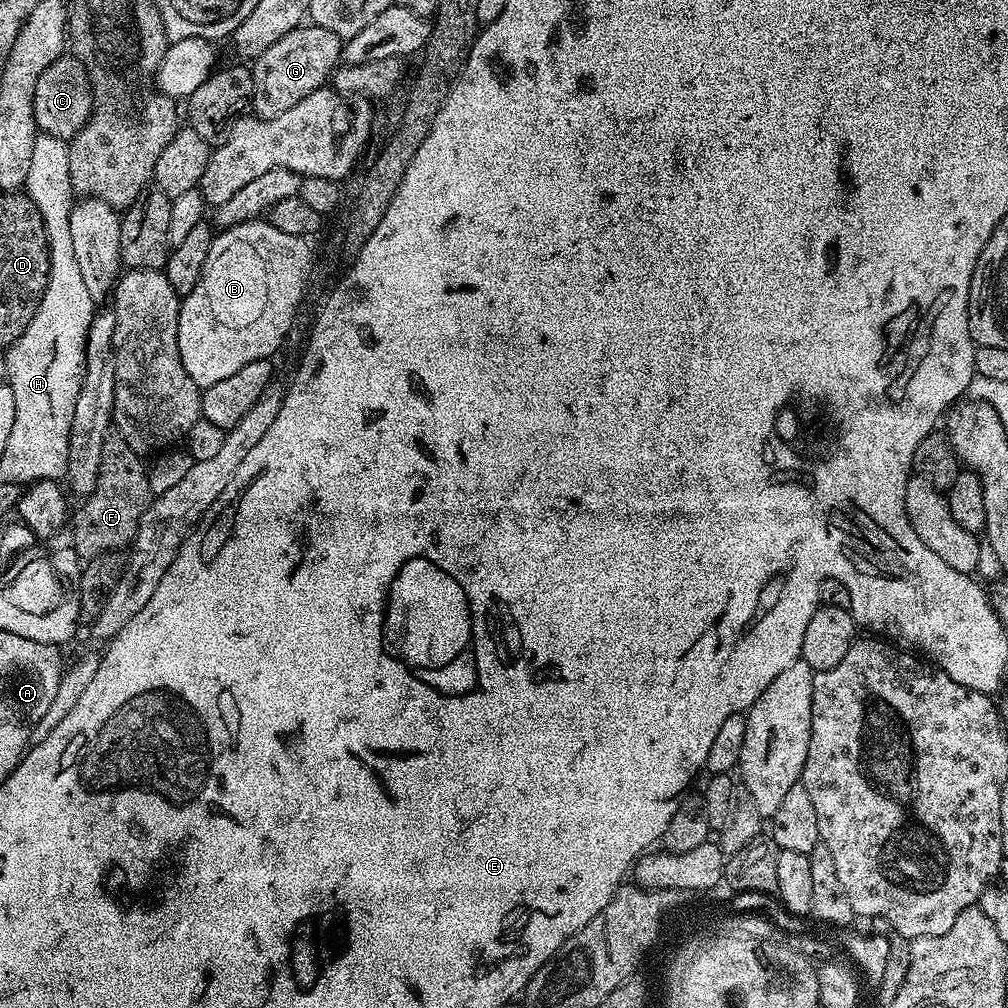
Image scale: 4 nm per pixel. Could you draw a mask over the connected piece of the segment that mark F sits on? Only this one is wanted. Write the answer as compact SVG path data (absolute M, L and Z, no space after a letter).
M119 434L108 435L102 446L102 464L98 466L98 482L91 494L81 503L84 505L77 512L75 509L70 520L73 544L71 547L74 549L75 555L81 558L91 558L101 556L104 552L124 550L136 539L136 531L140 525L142 514L146 514L148 505L154 499L154 494L150 490L150 482L148 481L148 468L140 460L143 460L141 453L133 450Z

